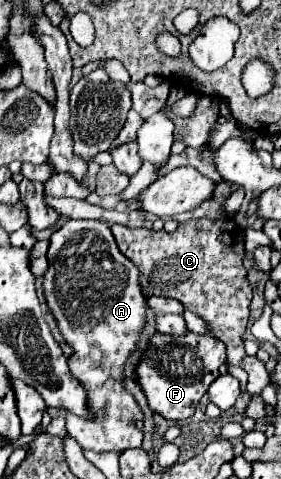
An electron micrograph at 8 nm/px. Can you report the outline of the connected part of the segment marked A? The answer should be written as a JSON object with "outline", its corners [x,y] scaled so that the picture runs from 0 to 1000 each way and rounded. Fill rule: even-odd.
{"outline":[[[246,457],[210,482],[196,482],[174,499],[174,562],[160,566],[153,608],[174,649],[196,662],[196,674],[231,704],[231,716],[260,729],[260,741],[246,745],[246,770],[253,779],[288,795],[302,808],[302,820],[317,825],[317,858],[331,858],[331,875],[288,875],[288,871],[235,871],[235,894],[246,908],[267,912],[267,921],[295,937],[324,942],[445,942],[466,933],[502,929],[509,904],[509,862],[495,841],[473,833],[473,825],[445,812],[445,787],[438,770],[488,729],[488,716],[502,708],[502,691],[523,678],[523,620],[502,612],[495,599],[495,566],[488,557],[423,524],[395,474],[359,461],[331,457]]]}

